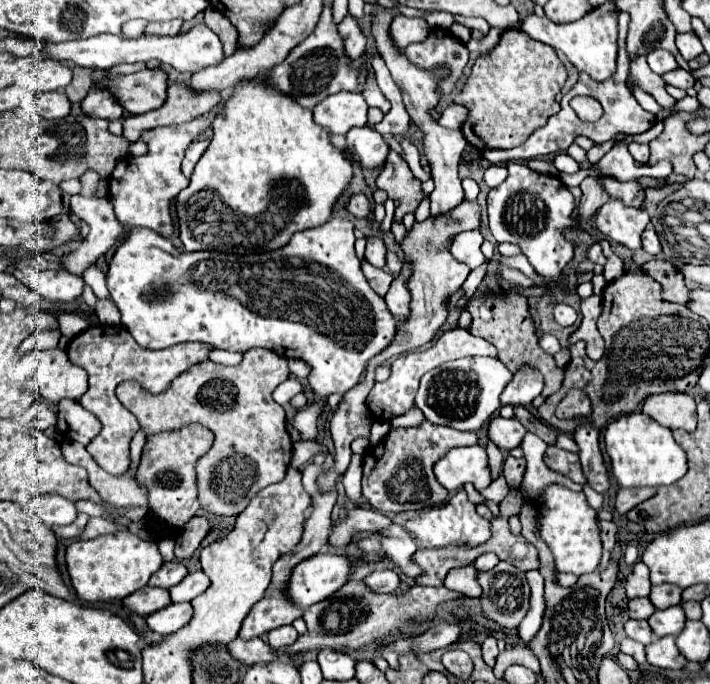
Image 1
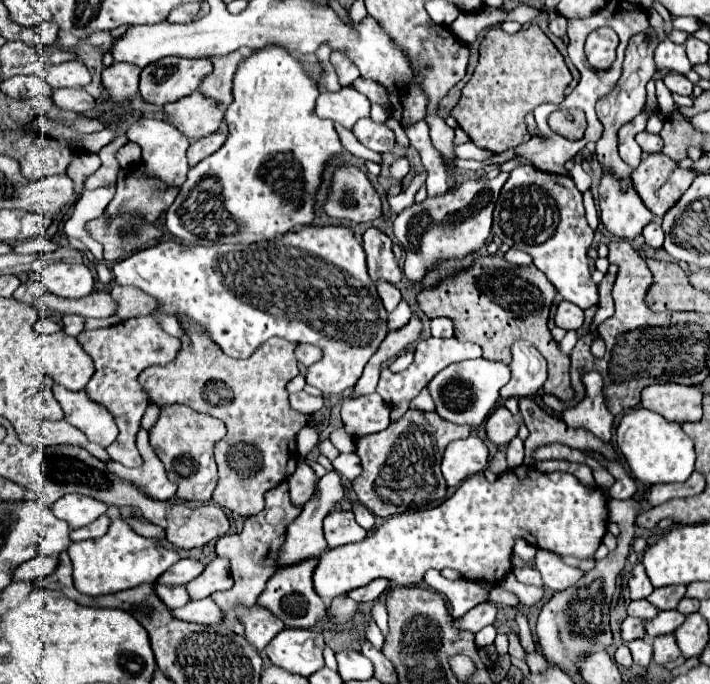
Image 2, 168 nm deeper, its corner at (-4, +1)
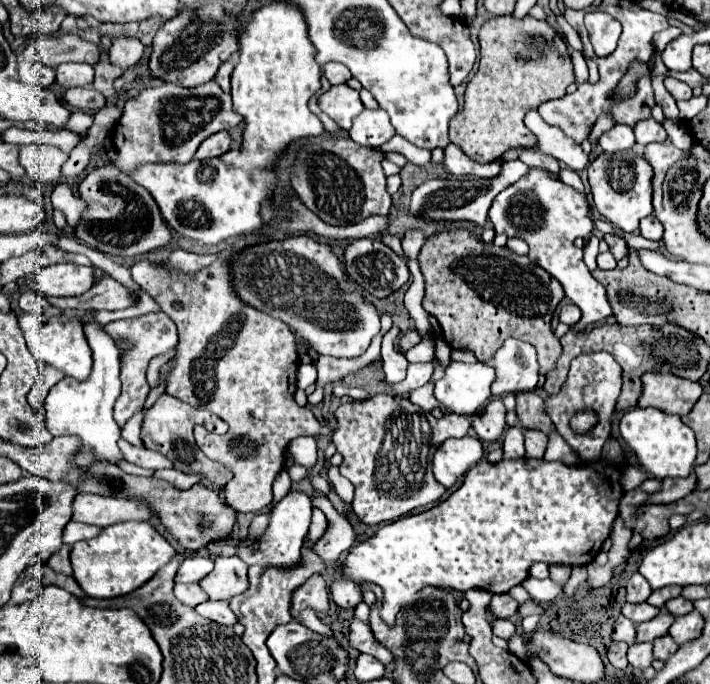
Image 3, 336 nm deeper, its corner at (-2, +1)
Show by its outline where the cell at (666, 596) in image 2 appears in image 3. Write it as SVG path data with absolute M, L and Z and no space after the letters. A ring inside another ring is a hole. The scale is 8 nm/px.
M670 585L670 587L662 587L662 589L656 589L656 591L652 591L652 595L648 597L648 603L650 605L654 605L654 607L664 607L666 605L666 601L668 599L672 599L672 597L678 597L680 595L680 587L678 585Z

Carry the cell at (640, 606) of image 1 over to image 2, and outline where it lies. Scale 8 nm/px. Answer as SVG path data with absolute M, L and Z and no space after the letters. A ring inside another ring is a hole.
M638 599L638 601L632 601L632 603L628 605L628 615L630 615L630 617L638 617L638 619L648 621L648 619L652 619L654 615L658 615L658 609L656 609L650 601Z

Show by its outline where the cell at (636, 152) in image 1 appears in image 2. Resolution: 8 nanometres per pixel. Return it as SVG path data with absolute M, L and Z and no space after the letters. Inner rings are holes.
M648 131L638 133L638 135L636 135L636 141L638 141L638 145L642 147L644 153L658 153L658 151L662 149L662 139L660 139L660 135L652 135L652 133L648 133Z

